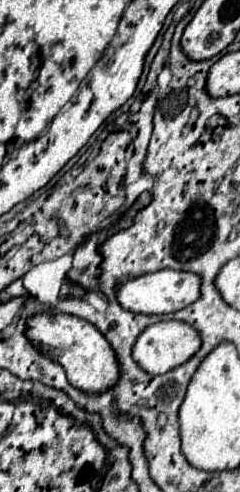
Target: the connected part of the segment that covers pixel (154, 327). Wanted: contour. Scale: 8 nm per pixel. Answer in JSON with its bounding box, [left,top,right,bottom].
[132,320,200,374]

